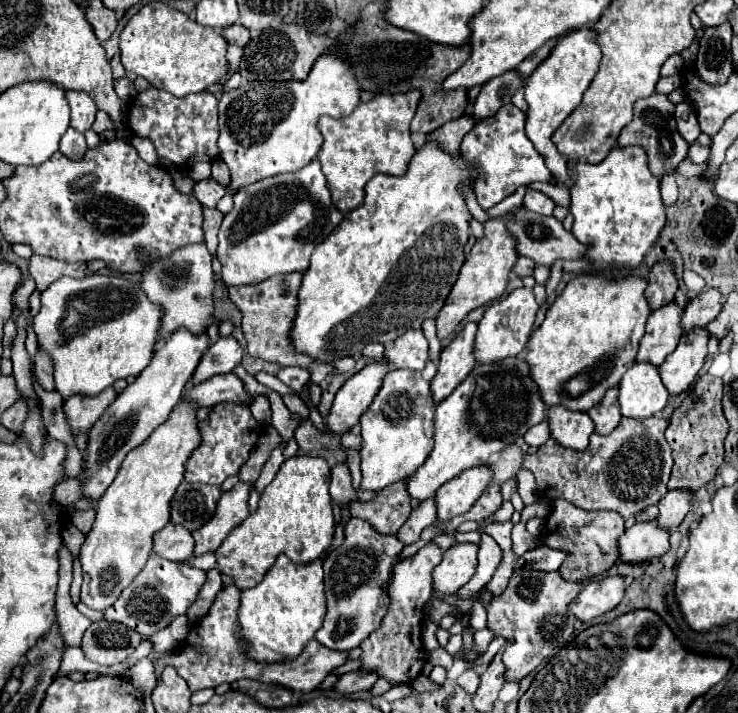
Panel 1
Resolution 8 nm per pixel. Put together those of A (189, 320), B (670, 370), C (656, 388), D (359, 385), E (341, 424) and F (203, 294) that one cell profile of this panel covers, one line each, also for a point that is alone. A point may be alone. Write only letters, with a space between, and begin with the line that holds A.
A F
B
C
D E

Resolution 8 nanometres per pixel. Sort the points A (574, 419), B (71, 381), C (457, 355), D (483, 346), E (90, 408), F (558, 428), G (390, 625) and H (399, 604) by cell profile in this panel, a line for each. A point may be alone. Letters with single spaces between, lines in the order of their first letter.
A F
B
C
D
E
G H

